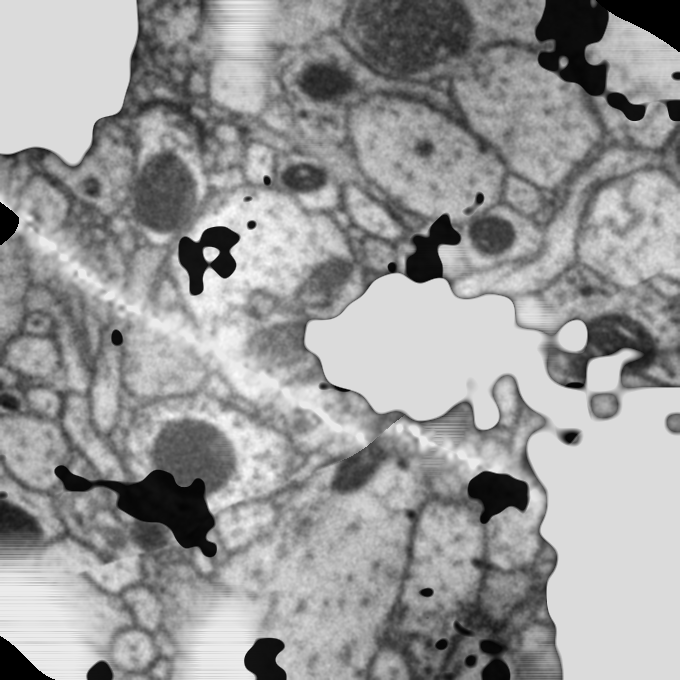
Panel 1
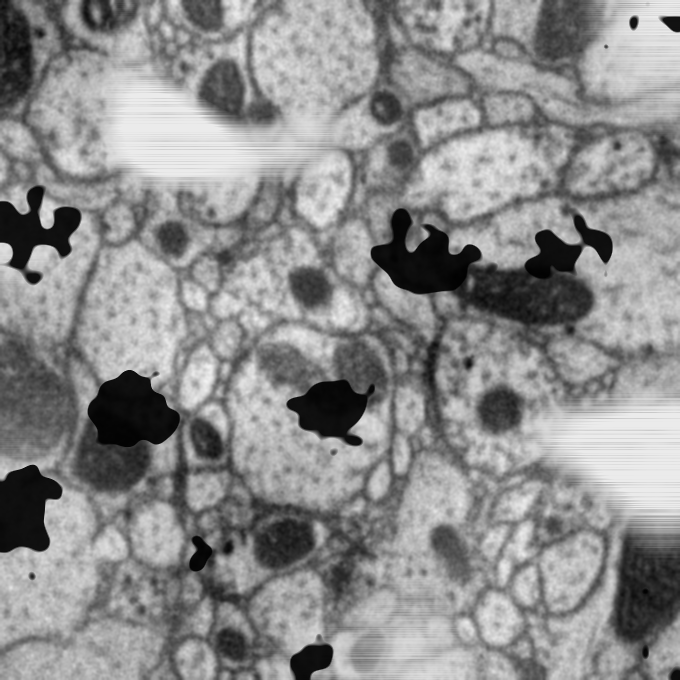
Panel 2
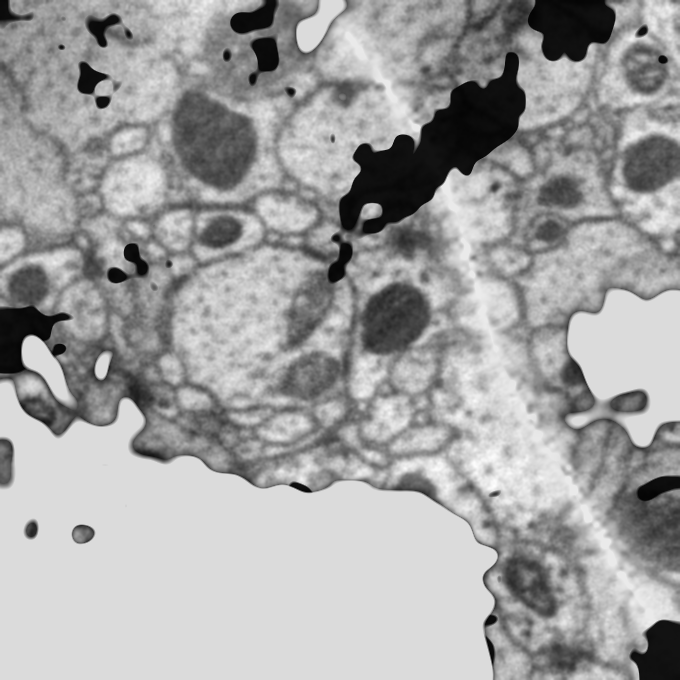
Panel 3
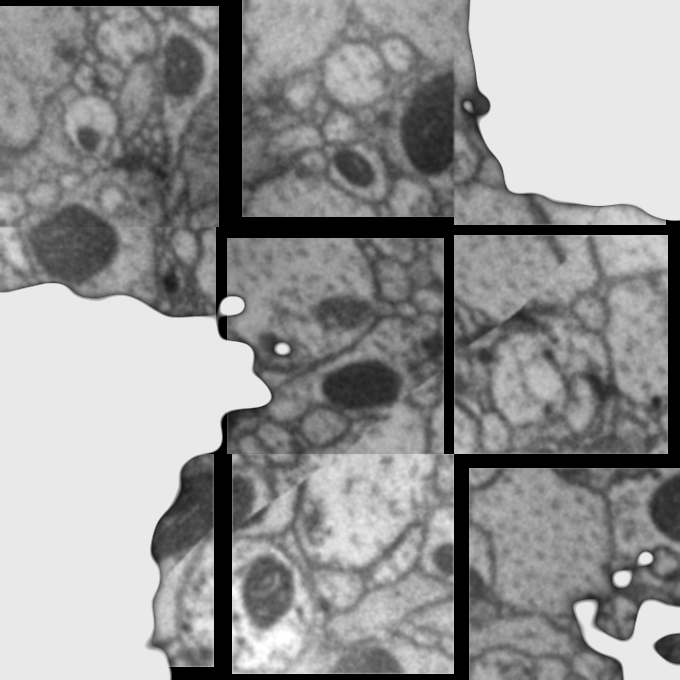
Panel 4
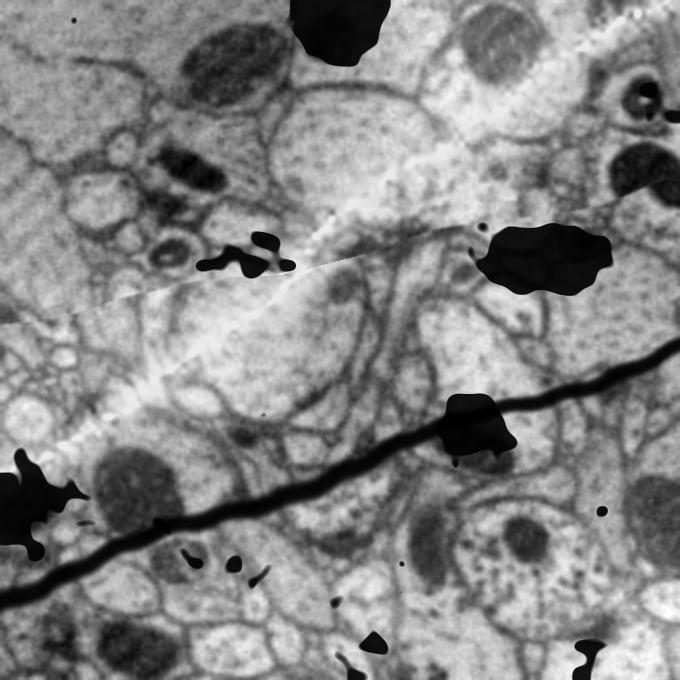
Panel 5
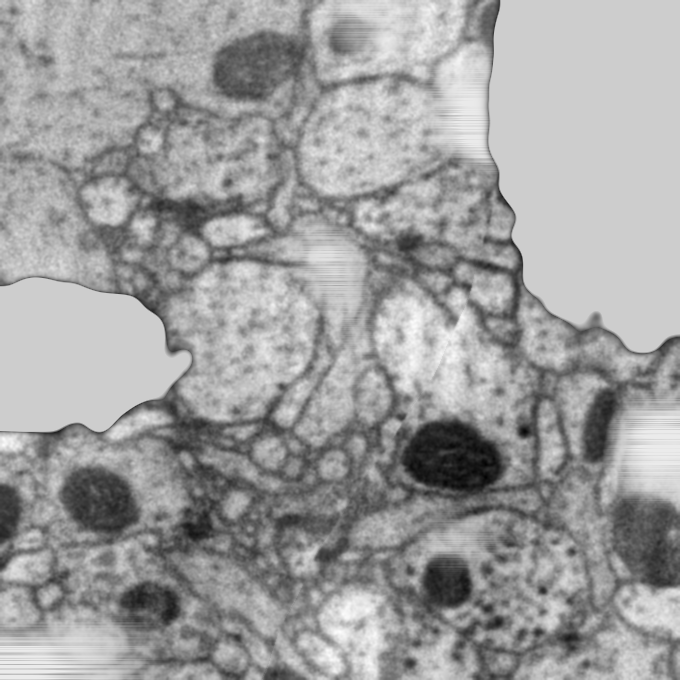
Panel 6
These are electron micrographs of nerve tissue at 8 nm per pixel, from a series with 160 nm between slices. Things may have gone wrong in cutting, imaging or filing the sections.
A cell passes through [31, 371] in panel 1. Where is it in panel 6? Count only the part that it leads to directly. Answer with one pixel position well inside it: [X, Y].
[13, 609]

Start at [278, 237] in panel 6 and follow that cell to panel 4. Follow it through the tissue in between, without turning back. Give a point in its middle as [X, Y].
[394, 283]

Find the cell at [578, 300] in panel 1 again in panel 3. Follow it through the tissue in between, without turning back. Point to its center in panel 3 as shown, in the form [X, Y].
[569, 183]

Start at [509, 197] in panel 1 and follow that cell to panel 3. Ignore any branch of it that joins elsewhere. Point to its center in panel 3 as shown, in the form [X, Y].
[441, 103]

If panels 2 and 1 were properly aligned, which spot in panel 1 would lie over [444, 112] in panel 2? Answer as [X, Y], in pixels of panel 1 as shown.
[516, 536]

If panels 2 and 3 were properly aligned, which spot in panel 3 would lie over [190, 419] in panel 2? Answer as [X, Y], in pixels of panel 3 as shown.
[253, 208]

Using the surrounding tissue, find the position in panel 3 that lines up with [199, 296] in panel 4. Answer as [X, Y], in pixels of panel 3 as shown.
[237, 418]

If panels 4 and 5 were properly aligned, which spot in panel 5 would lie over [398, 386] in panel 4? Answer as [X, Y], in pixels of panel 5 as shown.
[431, 285]

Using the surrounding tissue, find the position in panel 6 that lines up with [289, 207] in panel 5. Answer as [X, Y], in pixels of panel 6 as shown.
[306, 204]

